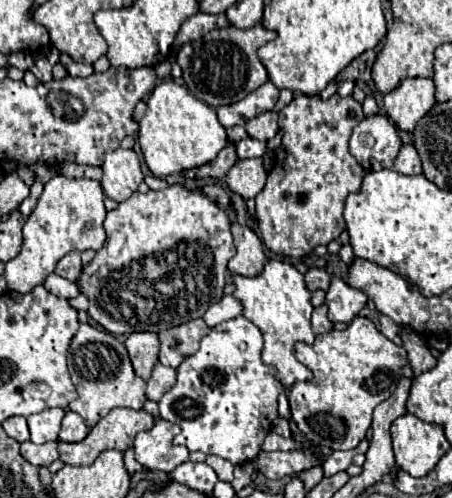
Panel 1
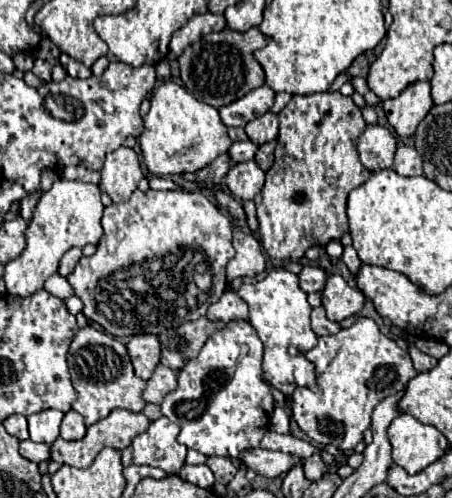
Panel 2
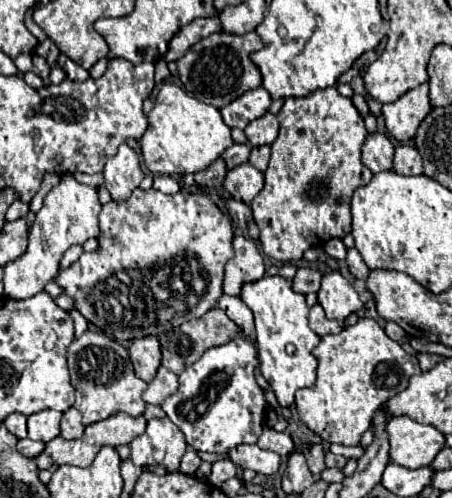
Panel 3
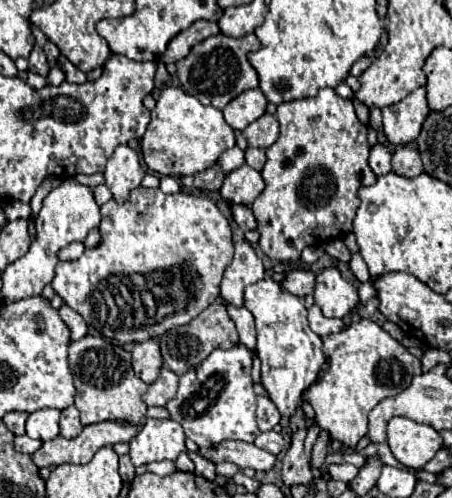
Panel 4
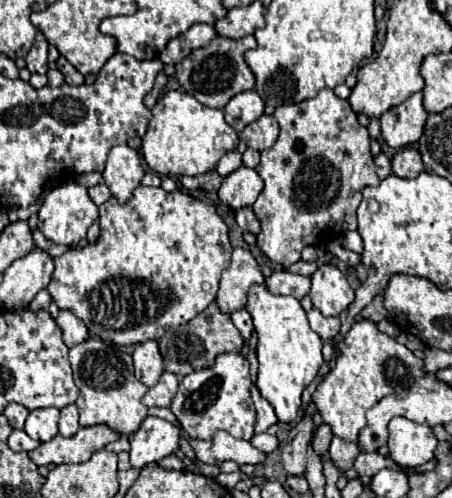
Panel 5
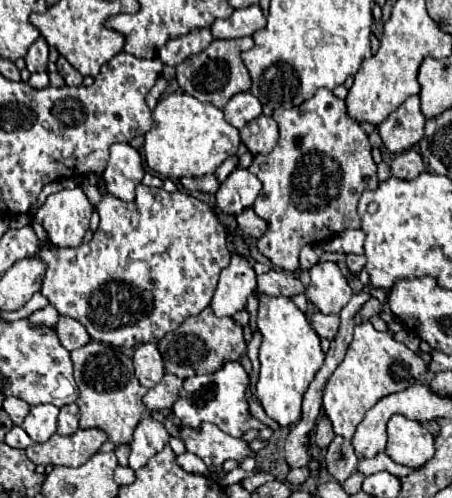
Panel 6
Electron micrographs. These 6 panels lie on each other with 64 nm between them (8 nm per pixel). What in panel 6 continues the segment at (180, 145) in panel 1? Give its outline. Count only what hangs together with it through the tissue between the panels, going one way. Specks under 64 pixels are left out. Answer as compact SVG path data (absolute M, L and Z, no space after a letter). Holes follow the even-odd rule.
M168 94L158 100L152 112L152 128L144 136L144 156L150 170L166 178L182 178L182 176L206 176L212 174L228 156L236 154L240 144L238 130L224 120L220 108L200 102L190 94ZM220 136L228 136L232 142L232 150L220 154L214 150L214 142Z

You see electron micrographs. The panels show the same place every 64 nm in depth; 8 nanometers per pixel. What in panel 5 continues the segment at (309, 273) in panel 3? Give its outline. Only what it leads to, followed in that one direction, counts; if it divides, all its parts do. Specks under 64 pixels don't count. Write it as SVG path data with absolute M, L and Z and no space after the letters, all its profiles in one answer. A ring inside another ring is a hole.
M276 270L270 278L266 278L266 286L270 292L290 294L290 296L296 296L298 300L302 300L310 292L310 284L312 284L310 276L292 274L286 270Z

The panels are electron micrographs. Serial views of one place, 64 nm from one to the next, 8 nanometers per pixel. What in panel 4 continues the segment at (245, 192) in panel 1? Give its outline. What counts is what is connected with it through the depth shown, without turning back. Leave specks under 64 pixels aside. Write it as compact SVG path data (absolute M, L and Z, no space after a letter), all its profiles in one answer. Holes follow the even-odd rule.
M244 164L244 166L232 170L230 174L226 174L224 186L220 192L226 200L230 200L234 204L250 206L262 190L264 190L262 174L254 168L250 168L248 164Z

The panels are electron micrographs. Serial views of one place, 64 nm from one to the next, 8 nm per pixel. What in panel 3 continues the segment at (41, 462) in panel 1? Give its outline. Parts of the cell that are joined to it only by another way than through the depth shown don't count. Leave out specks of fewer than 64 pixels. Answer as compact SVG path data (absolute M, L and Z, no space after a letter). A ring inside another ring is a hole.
M30 438L18 440L18 452L24 454L24 456L28 456L28 458L40 456L42 450L44 450L44 446L46 446L44 442L34 442L34 440L30 440Z

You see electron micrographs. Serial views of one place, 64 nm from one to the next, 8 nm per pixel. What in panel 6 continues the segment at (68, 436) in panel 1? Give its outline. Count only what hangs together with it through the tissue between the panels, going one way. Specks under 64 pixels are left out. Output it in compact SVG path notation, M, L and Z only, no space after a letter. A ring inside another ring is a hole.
M68 404L64 408L60 408L60 416L58 416L58 434L60 436L70 436L78 430L78 406L76 404Z

